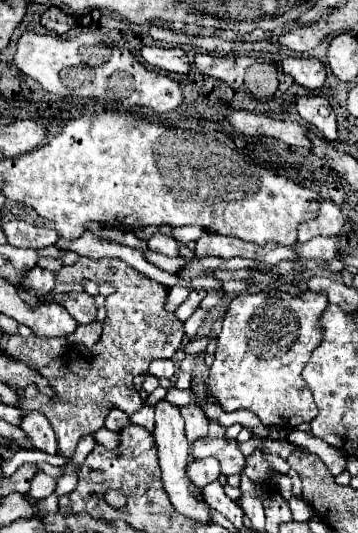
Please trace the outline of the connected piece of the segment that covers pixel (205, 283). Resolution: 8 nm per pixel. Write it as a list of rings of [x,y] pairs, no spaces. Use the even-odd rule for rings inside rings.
[[[199,277],[199,279],[193,279],[191,283],[187,281],[187,287],[189,289],[221,289],[219,281],[211,277]]]

